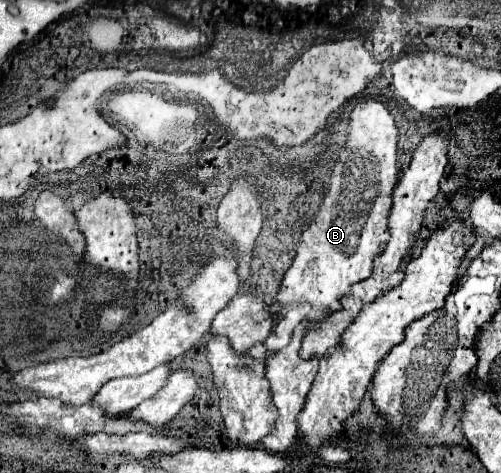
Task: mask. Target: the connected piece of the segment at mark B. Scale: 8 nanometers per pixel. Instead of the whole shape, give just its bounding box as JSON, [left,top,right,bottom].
[265,99,399,357]

